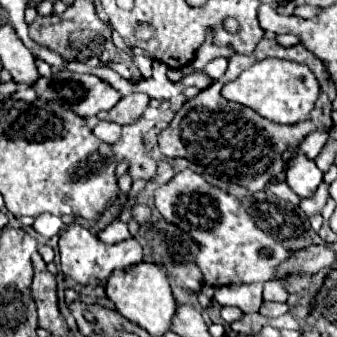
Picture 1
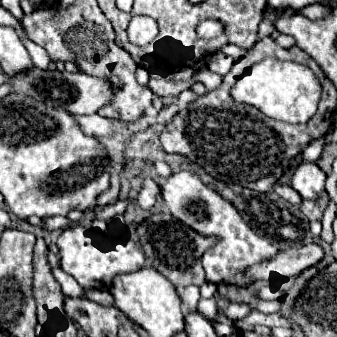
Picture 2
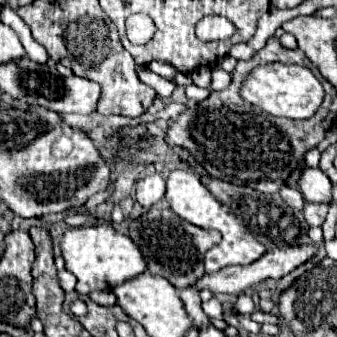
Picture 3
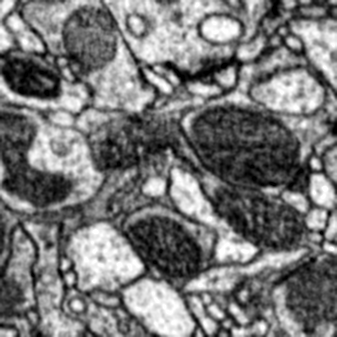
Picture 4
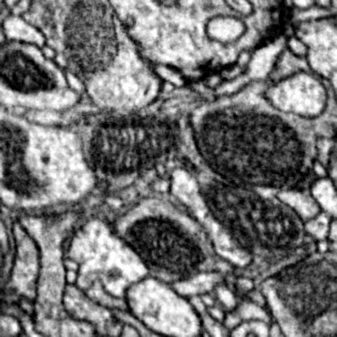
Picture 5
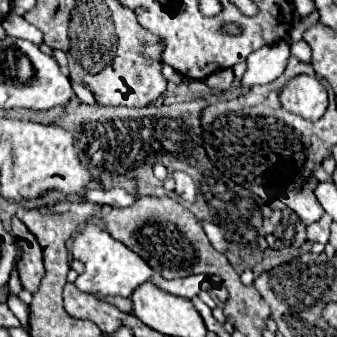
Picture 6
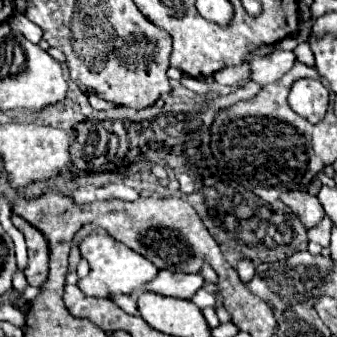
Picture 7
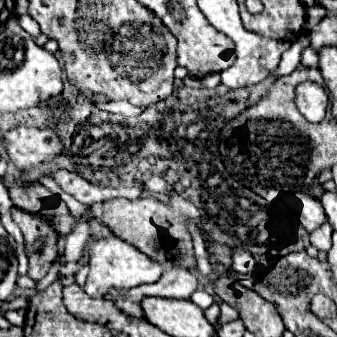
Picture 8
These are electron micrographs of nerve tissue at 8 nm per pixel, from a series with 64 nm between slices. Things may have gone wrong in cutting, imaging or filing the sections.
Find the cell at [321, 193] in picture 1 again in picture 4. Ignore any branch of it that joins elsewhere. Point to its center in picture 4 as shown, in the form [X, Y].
[316, 218]

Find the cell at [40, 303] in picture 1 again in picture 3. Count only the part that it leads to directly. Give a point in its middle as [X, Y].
[60, 328]

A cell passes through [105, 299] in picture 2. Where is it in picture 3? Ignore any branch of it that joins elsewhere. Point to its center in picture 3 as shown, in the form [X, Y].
[104, 298]

